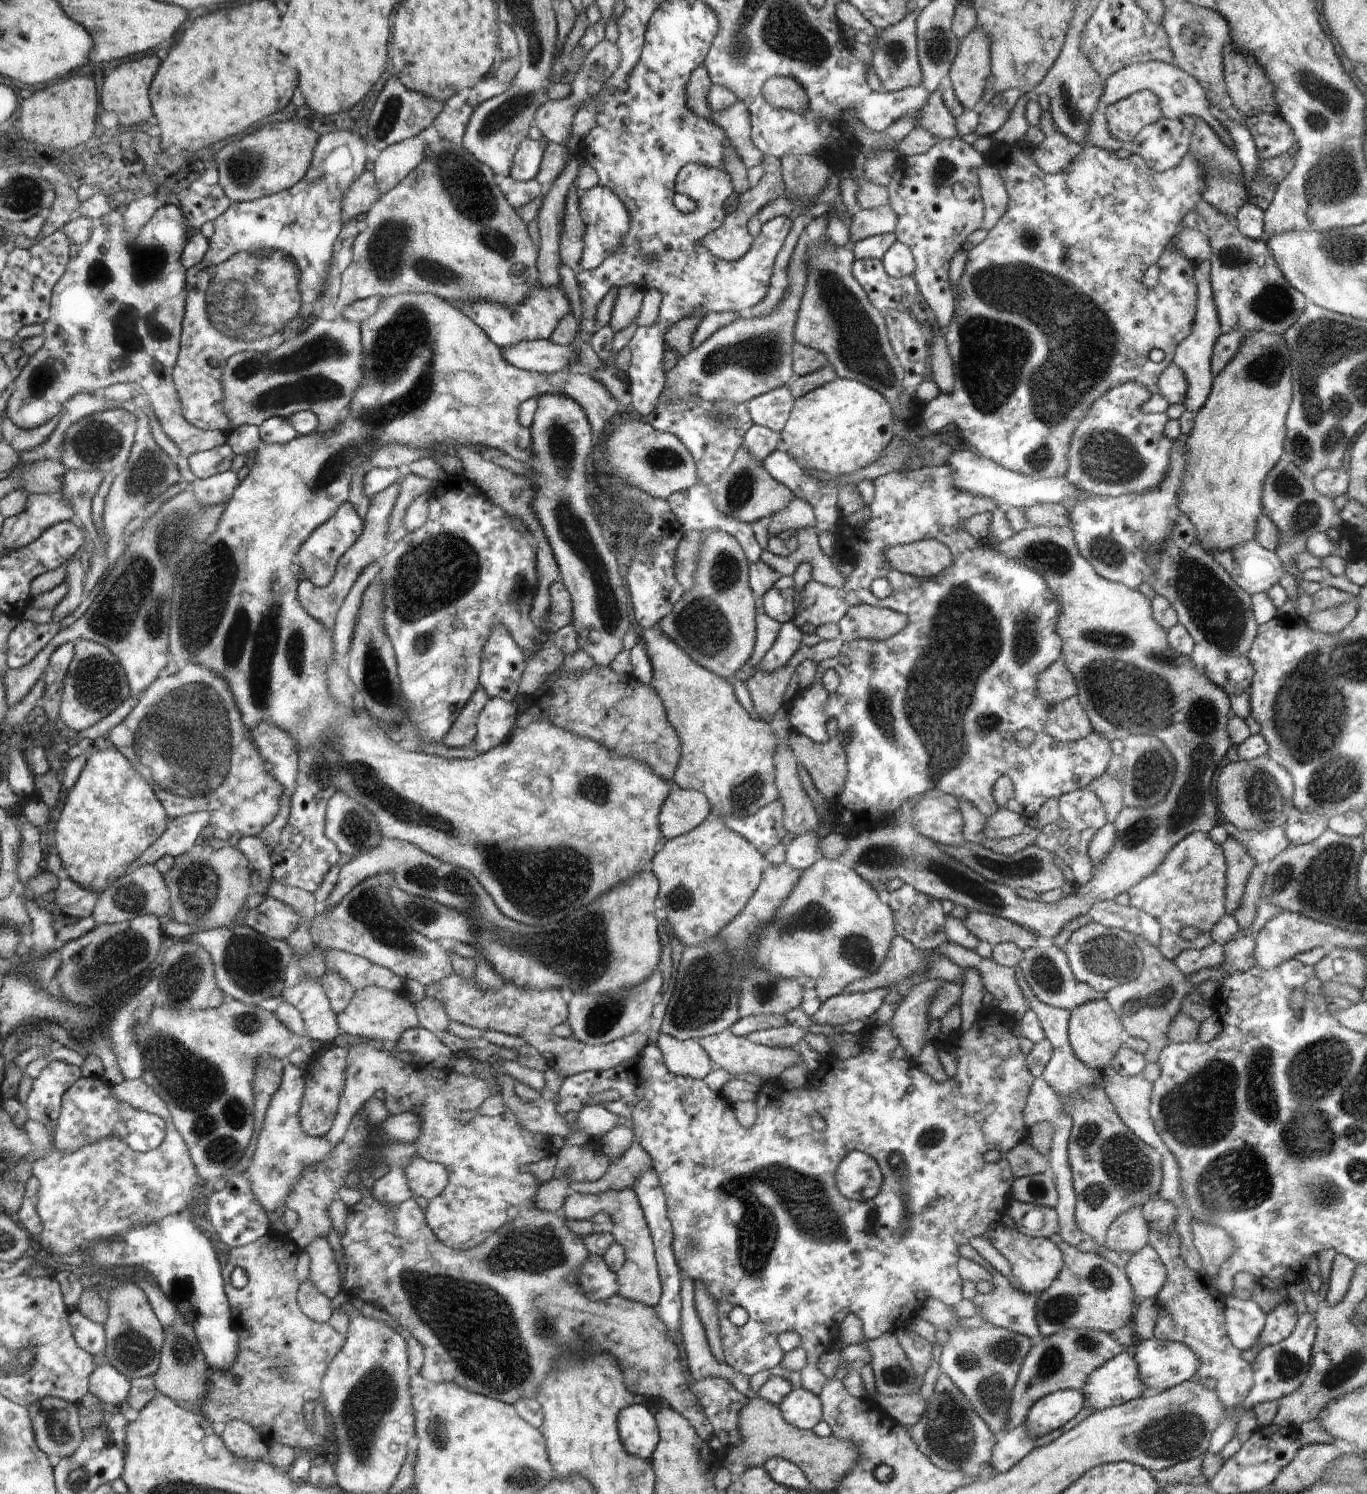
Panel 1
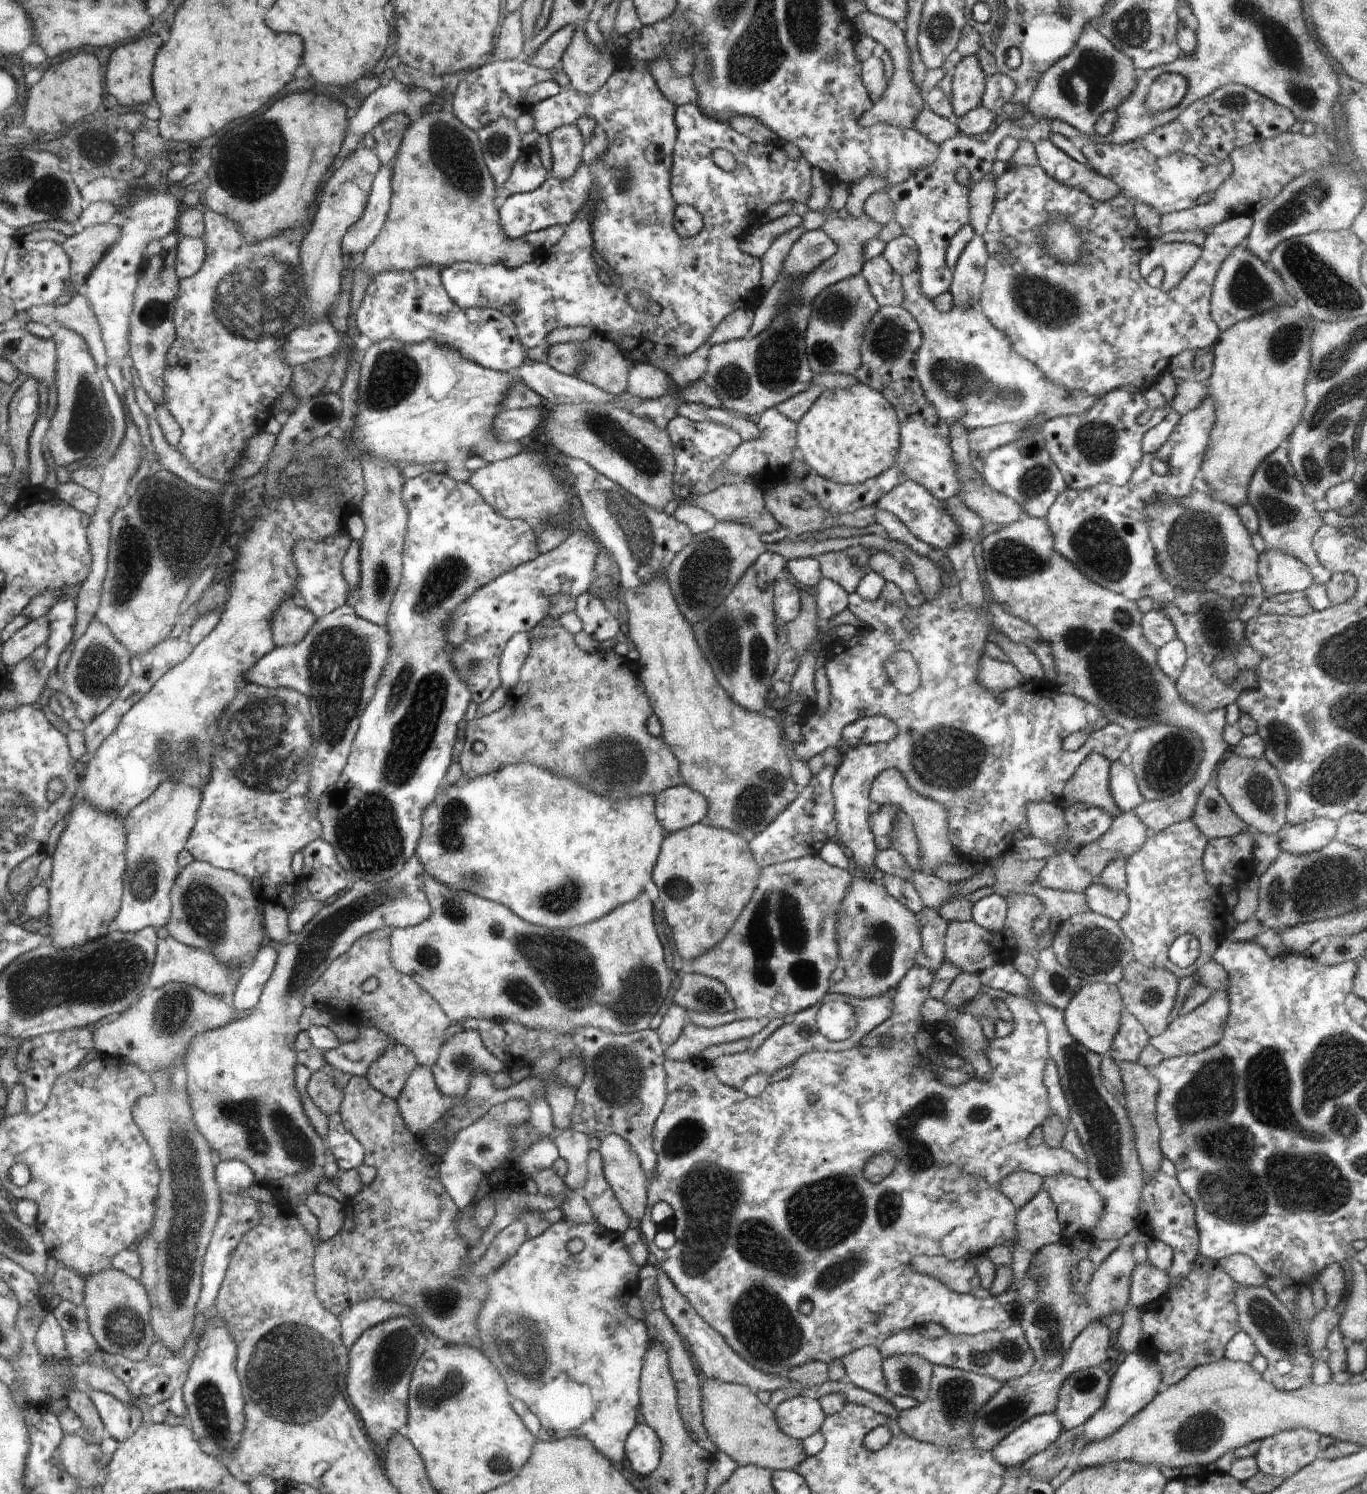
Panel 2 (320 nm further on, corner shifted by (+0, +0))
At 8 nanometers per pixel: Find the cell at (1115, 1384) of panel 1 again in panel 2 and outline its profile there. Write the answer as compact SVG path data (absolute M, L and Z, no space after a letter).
M1104 1366L1090 1367L1069 1374L1060 1385L1055 1409L1053 1410L1055 1417L1061 1424L1062 1431L1076 1429L1081 1424L1084 1424L1086 1420L1090 1419L1091 1416L1102 1406L1102 1404L1106 1402L1110 1383L1111 1377L1106 1373L1106 1367Z

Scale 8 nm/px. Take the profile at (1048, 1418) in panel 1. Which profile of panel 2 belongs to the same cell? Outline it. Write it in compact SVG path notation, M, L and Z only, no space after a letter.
M1054 1413L1036 1415L1005 1436L991 1450L994 1460L1006 1468L1016 1467L1048 1448L1061 1432L1061 1424Z

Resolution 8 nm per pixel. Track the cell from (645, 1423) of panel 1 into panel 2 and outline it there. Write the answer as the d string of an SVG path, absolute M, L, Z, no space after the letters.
M645 1422L637 1424L626 1443L626 1456L632 1468L642 1476L650 1476L661 1464L661 1440Z

